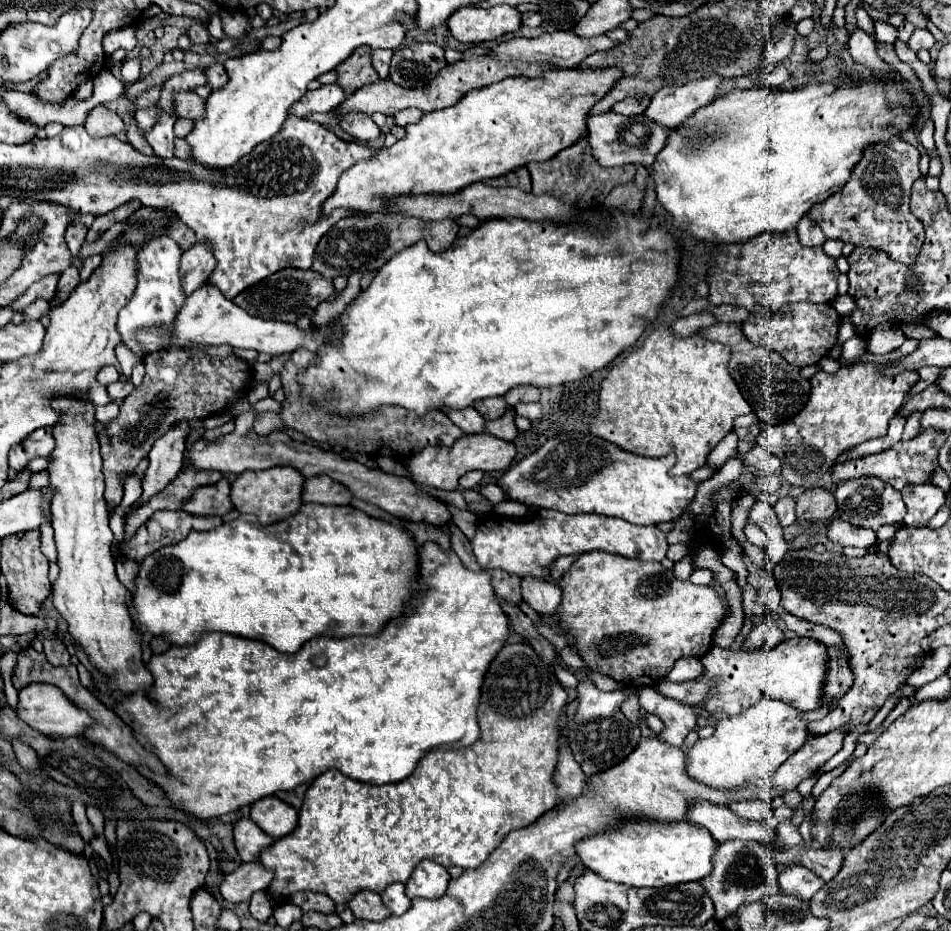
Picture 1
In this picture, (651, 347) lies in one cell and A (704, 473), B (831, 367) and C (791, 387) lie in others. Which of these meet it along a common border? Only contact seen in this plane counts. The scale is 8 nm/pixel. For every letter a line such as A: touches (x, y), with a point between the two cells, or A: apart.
A: touches (697, 468)
B: apart
C: touches (728, 368)

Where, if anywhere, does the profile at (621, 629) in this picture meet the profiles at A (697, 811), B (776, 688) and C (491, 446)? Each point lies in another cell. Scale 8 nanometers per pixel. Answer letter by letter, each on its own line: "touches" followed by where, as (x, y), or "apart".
A: apart
B: touches (706, 652)
C: apart

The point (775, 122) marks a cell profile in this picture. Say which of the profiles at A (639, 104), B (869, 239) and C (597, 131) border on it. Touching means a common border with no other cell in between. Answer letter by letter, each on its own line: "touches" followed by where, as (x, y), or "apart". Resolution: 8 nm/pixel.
A: apart
B: touches (851, 171)
C: touches (661, 149)

